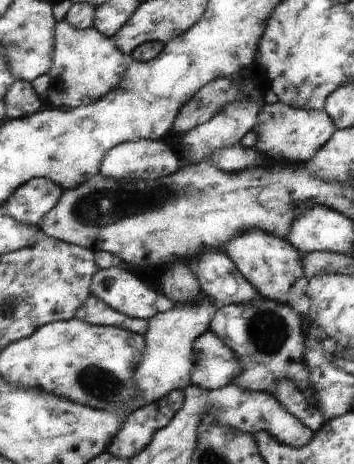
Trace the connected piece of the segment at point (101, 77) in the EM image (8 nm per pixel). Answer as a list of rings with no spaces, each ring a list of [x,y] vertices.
[[[66,19],[55,23],[54,62],[51,71],[48,72],[50,88],[46,92],[46,97],[52,102],[52,106],[58,109],[73,109],[96,102],[96,100],[108,96],[108,92],[114,92],[120,86],[120,80],[124,78],[124,72],[128,70],[131,59],[131,54],[124,54],[116,46],[113,38],[104,36],[94,27],[86,28],[86,30],[74,28],[66,22]]]

